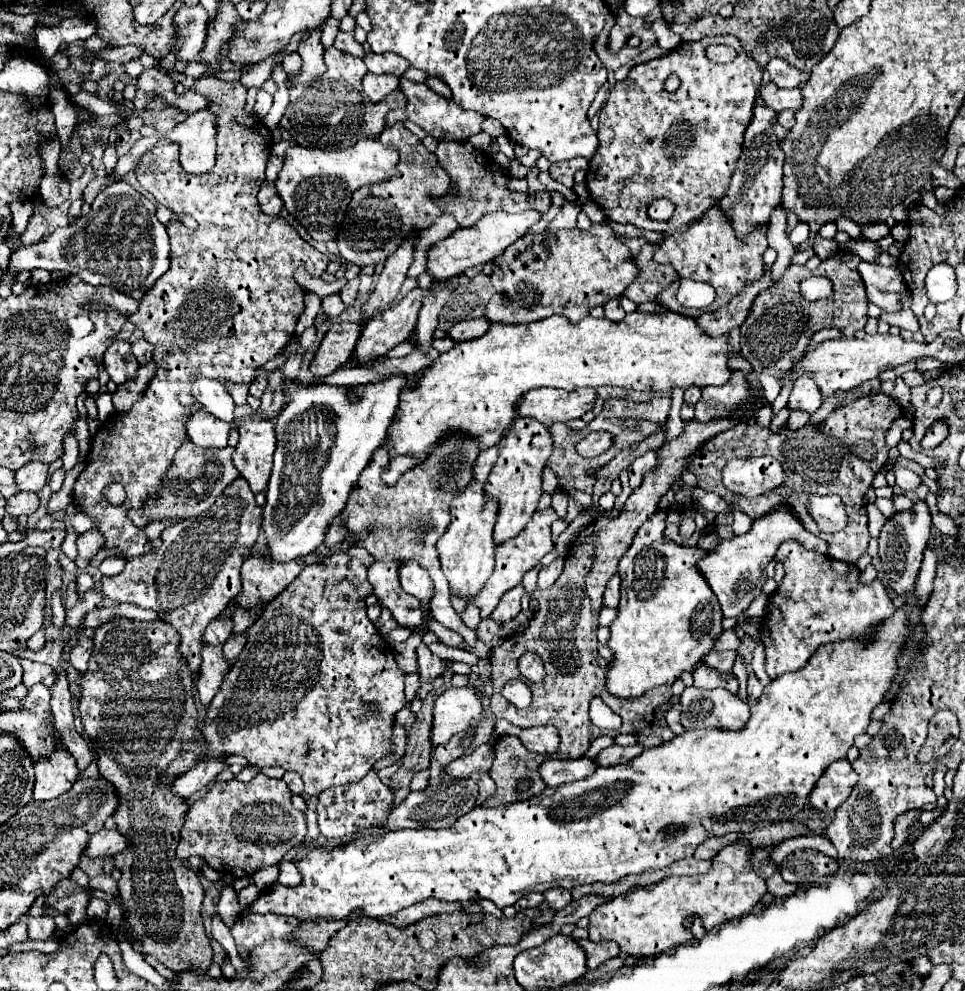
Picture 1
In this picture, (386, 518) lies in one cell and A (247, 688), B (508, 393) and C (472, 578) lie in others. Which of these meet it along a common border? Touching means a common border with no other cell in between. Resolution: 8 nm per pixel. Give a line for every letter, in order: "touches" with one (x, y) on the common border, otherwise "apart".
A: touches (367, 551)
B: touches (425, 460)
C: touches (443, 534)

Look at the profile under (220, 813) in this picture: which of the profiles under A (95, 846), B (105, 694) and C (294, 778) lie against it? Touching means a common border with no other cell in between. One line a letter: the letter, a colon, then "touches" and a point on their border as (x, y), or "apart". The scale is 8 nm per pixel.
A: apart
B: touches (179, 838)
C: touches (287, 786)

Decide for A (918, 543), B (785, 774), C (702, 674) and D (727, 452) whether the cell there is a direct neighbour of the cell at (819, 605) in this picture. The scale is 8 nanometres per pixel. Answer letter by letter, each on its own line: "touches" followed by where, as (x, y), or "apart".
A: touches (884, 585)
B: touches (838, 641)
C: apart
D: touches (840, 561)

